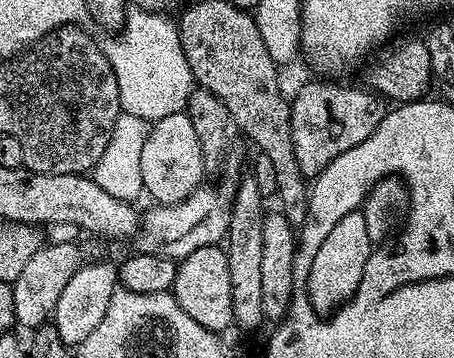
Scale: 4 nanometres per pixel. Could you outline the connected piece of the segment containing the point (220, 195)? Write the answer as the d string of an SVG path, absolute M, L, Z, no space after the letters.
M225 173L224 183L220 187L201 185L200 189L194 191L186 200L182 200L173 206L153 205L153 210L143 211L139 231L134 239L135 249L141 254L157 254L177 260L190 256L198 248L214 246L224 241L224 235L228 233L230 224L230 210L232 208L232 197L236 194L237 175Z

